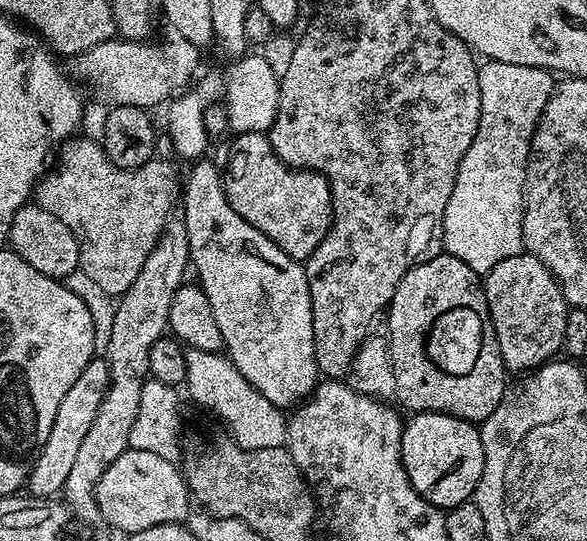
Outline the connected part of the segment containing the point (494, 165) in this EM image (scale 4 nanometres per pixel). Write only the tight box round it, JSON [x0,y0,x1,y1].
[440,60,556,274]

